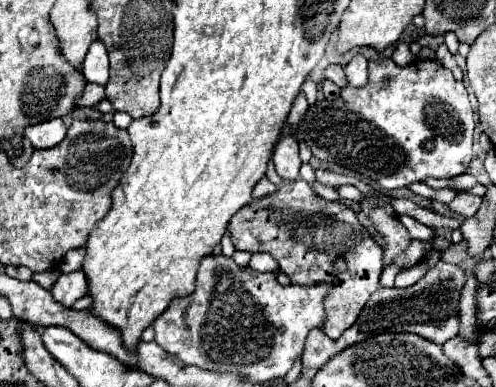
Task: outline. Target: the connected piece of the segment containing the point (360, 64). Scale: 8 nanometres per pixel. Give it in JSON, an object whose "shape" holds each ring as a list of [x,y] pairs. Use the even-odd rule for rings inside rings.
{"shape":[[[354,55],[352,57],[352,63],[348,63],[348,71],[346,71],[346,77],[348,77],[350,85],[364,87],[368,83],[366,65],[368,65],[368,61],[362,55]]]}

